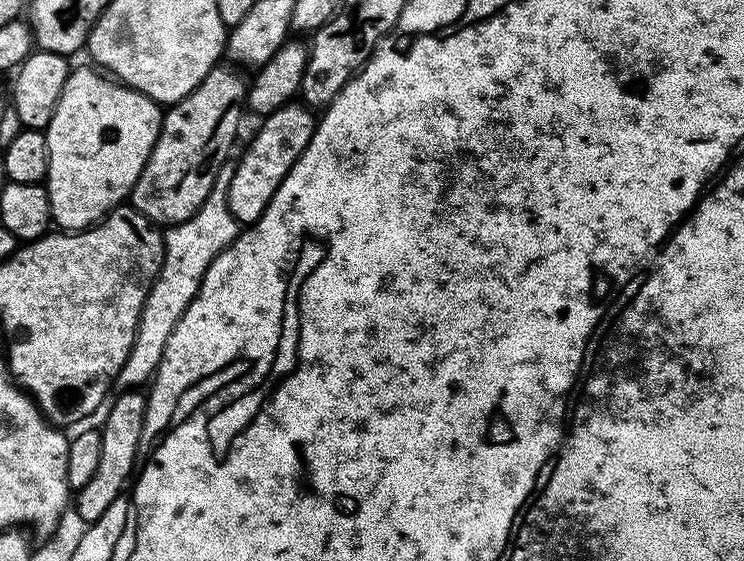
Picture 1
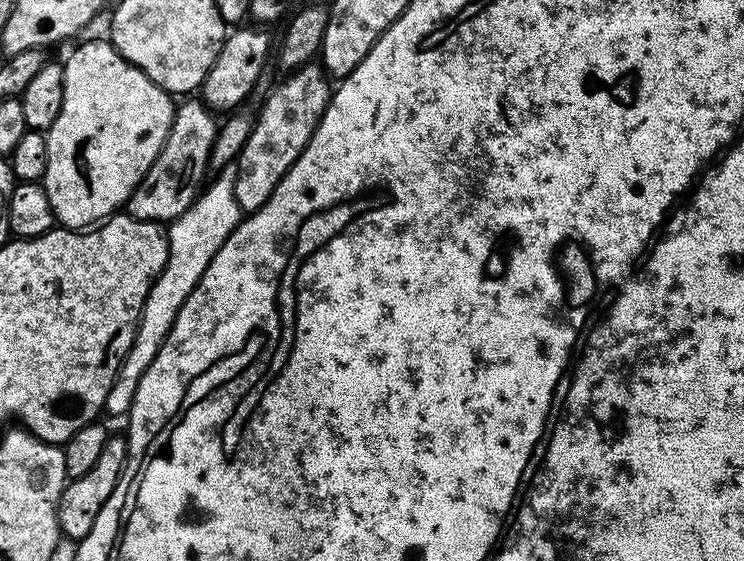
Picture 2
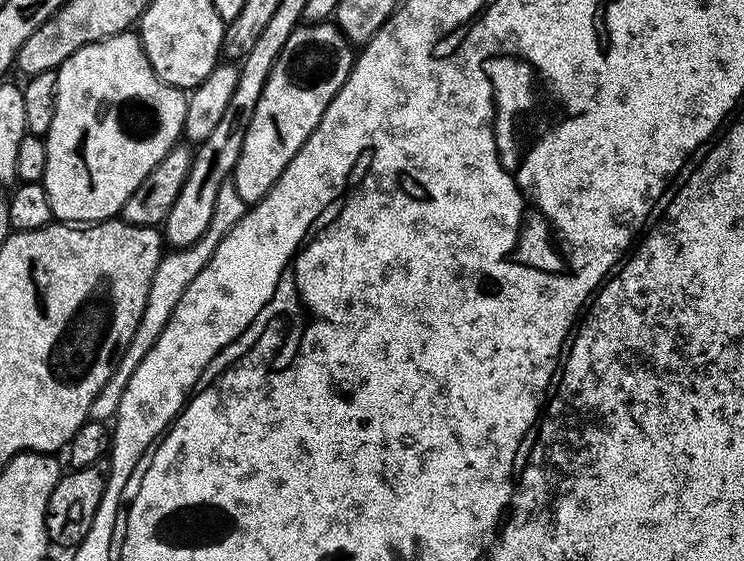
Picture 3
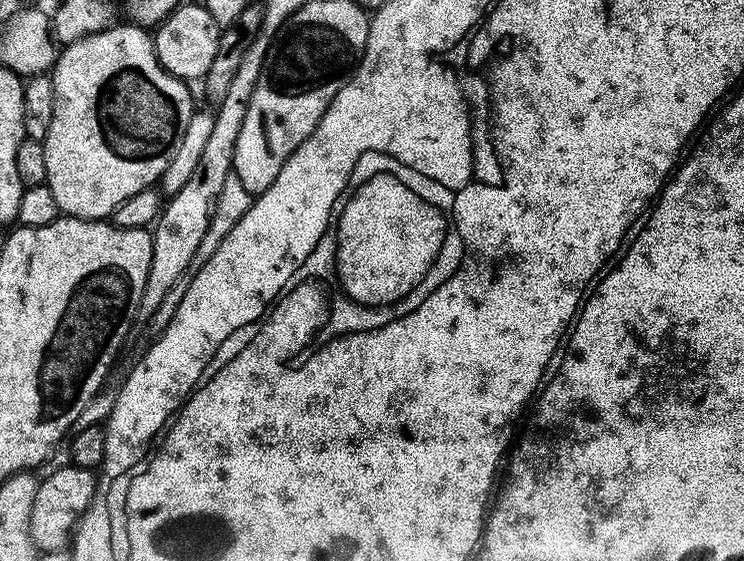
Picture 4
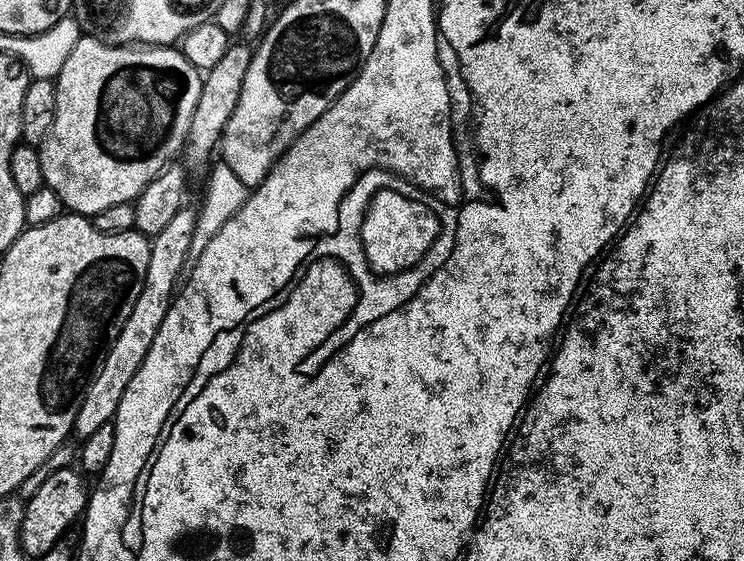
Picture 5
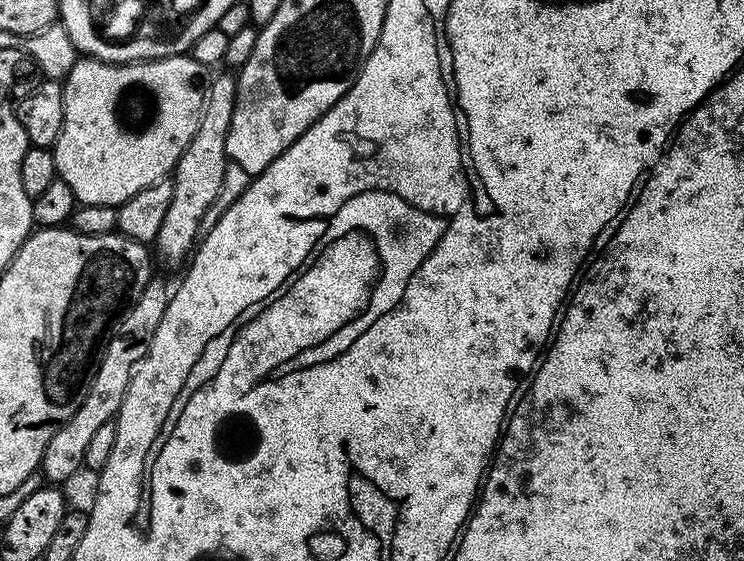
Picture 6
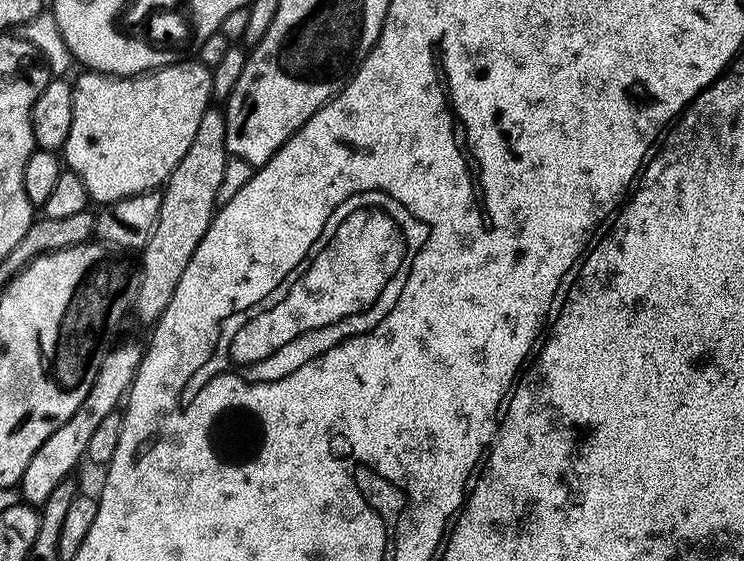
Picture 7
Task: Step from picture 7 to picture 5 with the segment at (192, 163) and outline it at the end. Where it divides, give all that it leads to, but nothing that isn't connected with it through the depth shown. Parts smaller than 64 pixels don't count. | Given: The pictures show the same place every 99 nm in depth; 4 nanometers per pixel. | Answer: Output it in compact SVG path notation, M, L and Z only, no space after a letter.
M229 43L226 54L222 54L220 61L203 73L202 94L198 94L198 106L190 122L186 145L186 156L189 156L196 164L206 163L207 165L213 159L212 152L214 156L219 149L226 126L234 114L234 106L238 106L238 98L242 94L242 82L246 78L246 70L250 70L253 53L253 49L247 43L239 43Z

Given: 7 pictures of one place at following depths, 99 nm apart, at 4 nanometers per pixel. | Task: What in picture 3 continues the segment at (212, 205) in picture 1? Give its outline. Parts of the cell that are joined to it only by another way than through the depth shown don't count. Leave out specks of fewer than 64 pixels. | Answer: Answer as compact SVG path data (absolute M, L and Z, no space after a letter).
M229 178L222 186L222 190L218 190L218 198L214 201L214 218L210 218L210 226L206 226L206 234L202 234L198 242L194 242L179 254L172 254L176 256L165 254L160 257L158 270L154 270L150 294L146 294L146 310L142 310L138 330L134 330L134 338L130 338L126 350L120 354L119 360L116 361L116 368L110 374L106 386L98 390L98 398L94 398L88 411L91 419L108 422L115 417L118 406L122 402L122 394L126 390L126 382L130 382L130 377L133 376L134 370L138 370L142 358L150 354L154 342L158 342L162 330L166 330L166 322L170 322L170 314L174 314L174 306L178 306L178 298L182 298L182 294L186 294L186 286L190 286L190 282L194 282L194 278L202 274L206 262L212 257L214 250L218 250L218 242L222 242L222 238L226 238L226 234L230 234L230 230L238 226L245 211L246 205L238 195L235 179Z

